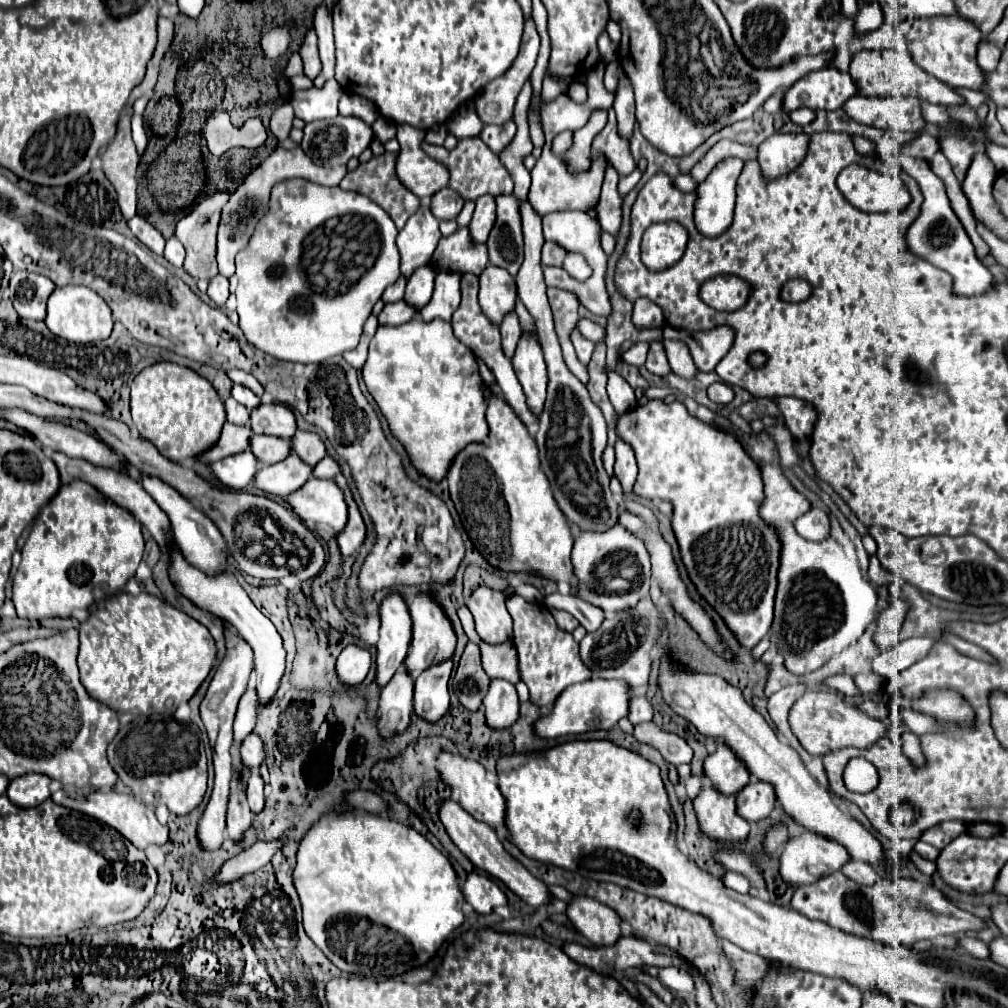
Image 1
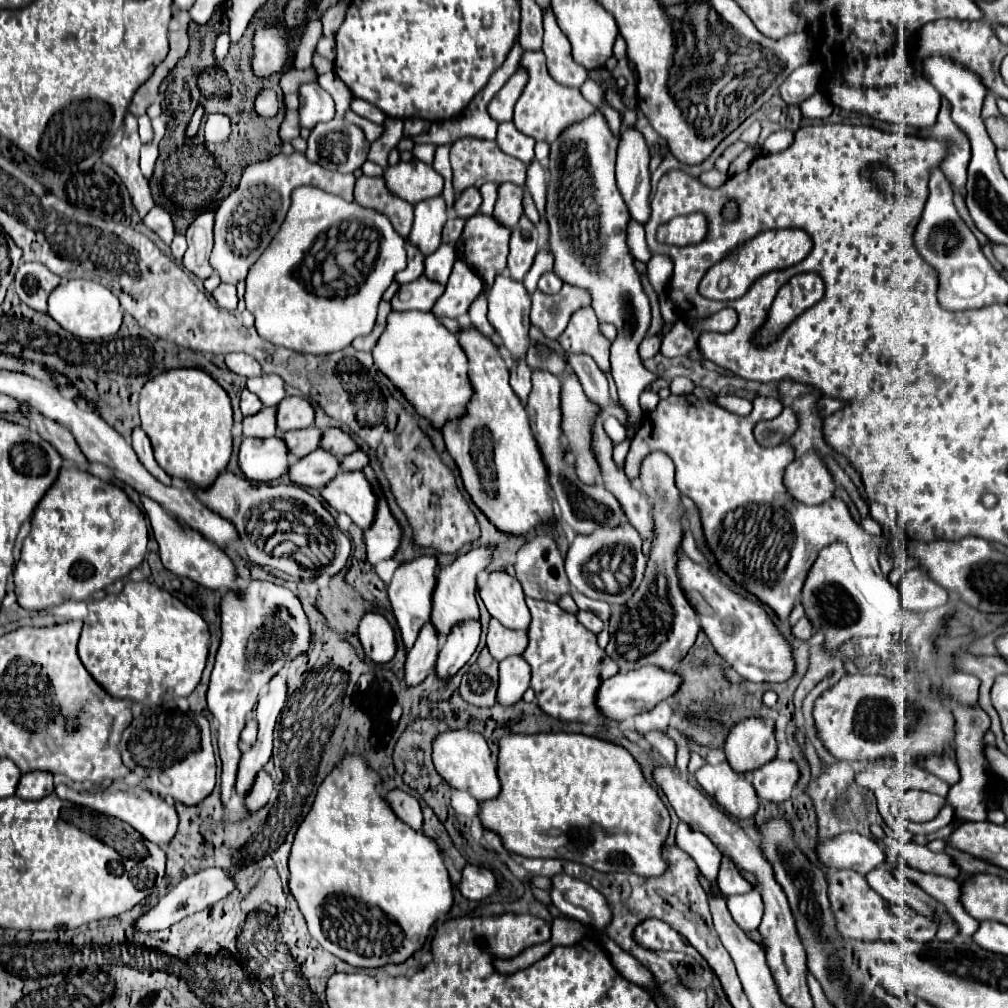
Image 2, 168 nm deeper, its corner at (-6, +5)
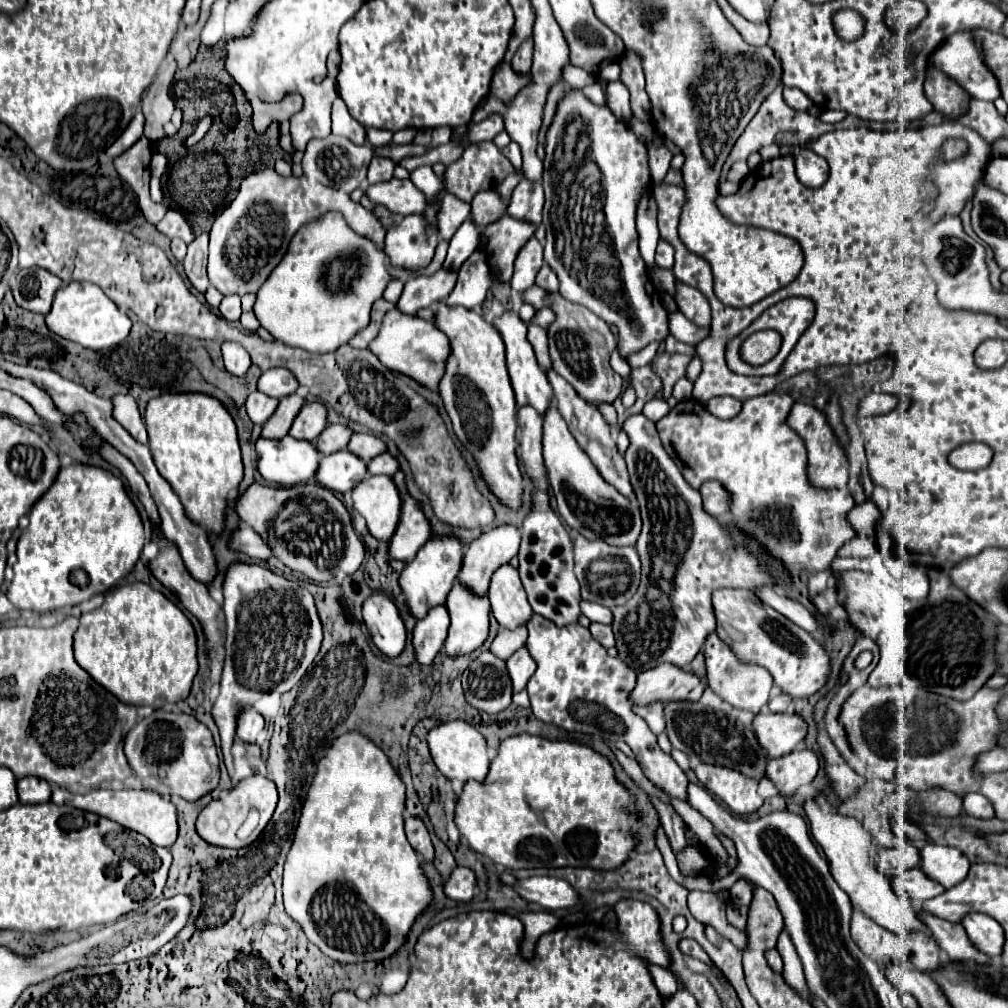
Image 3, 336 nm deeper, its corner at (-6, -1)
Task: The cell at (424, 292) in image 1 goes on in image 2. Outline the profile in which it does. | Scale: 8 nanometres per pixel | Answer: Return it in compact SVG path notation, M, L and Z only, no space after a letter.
M441 245L435 253L431 253L425 259L425 275L441 285L447 283L453 263L457 259L457 247L455 245Z

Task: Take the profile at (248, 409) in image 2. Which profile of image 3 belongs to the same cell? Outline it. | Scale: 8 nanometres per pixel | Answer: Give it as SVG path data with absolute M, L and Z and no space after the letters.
M255 391L255 393L251 393L251 395L247 397L245 409L247 409L247 415L249 415L249 419L251 419L253 423L263 425L263 423L267 421L267 417L271 417L271 413L277 409L277 403L279 403L277 399L267 397L267 395Z

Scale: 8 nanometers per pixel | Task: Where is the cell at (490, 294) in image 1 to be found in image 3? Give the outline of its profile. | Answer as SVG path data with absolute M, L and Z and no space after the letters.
M509 309L509 311L503 311L499 317L493 319L493 327L501 333L505 349L507 349L507 371L509 371L511 385L513 385L513 391L515 391L515 397L517 397L517 405L535 405L535 409L539 409L539 413L543 415L547 405L553 401L553 393L551 393L551 385L547 381L547 375L537 365L533 347L527 341L529 323L523 321L517 311Z

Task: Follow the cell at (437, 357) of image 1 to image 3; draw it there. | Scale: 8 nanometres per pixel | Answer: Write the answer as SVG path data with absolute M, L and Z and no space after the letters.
M393 309L383 319L383 329L379 331L379 337L371 341L369 349L379 357L379 361L395 373L407 375L419 385L427 387L429 391L437 391L439 383L445 373L447 359L451 355L449 339L429 321L417 317L417 315L405 315L399 309Z

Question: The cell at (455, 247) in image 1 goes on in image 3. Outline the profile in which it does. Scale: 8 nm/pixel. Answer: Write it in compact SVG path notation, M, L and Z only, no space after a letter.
M503 215L499 221L483 229L485 255L491 269L495 271L495 281L509 283L513 275L513 261L523 247L523 241L533 237L533 233L533 225L525 225L525 221L517 221L509 215Z

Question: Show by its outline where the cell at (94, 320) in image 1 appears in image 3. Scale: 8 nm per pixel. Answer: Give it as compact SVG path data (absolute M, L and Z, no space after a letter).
M69 283L55 293L53 307L45 315L47 327L59 337L67 337L69 341L75 341L87 349L107 349L119 345L131 329L131 319L117 309L117 305L93 283Z

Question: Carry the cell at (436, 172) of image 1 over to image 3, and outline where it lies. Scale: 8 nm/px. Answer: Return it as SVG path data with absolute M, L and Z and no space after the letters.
M393 177L391 181L369 185L367 195L371 203L385 205L391 213L397 215L417 215L427 205L423 193L411 183L411 179Z

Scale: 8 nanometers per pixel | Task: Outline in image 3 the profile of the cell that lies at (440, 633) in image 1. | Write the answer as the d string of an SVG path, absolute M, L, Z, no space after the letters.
M511 525L485 531L467 547L457 581L471 589L473 595L483 597L495 569L499 569L503 563L509 563L517 555L519 541L521 533Z

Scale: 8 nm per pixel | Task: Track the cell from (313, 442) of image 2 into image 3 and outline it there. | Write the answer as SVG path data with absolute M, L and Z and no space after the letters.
M327 425L323 429L323 433L313 441L313 445L317 447L317 451L321 455L331 455L335 451L345 449L349 437L351 437L351 431L347 427L343 427L343 425Z

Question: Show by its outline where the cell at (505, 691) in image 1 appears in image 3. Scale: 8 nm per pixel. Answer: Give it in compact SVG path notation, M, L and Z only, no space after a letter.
M519 649L517 653L513 653L509 659L507 659L507 671L509 671L509 677L511 677L511 683L513 683L513 693L519 693L527 687L531 675L535 673L535 661L533 657L527 653L527 649Z

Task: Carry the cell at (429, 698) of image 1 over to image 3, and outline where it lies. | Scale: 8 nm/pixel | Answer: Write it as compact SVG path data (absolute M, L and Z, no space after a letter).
M455 583L451 593L447 595L445 607L447 607L449 617L451 617L449 635L445 641L445 655L449 655L449 657L471 655L475 649L479 649L485 643L485 639L489 635L489 601L487 601L487 595L475 597L475 595L471 595L469 589L463 589L463 585Z

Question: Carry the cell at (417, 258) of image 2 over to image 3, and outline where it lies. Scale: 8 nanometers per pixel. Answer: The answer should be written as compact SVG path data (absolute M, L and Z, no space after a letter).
M421 215L401 217L395 229L389 229L385 235L385 253L393 267L417 273L431 263L439 235L435 229L423 225Z

